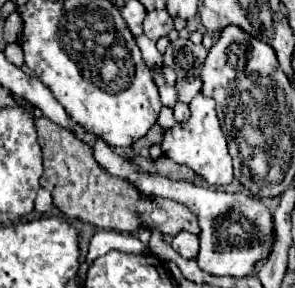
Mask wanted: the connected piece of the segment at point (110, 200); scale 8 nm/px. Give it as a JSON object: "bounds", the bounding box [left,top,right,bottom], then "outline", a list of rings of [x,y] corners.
{"bounds":[36,118,200,234],"outline":[[[48,118],[36,120],[38,140],[44,152],[44,174],[42,188],[46,188],[56,208],[70,220],[82,220],[86,224],[94,224],[96,228],[118,230],[118,232],[136,232],[140,226],[156,228],[162,234],[178,234],[188,230],[192,234],[200,234],[200,226],[196,214],[184,204],[164,200],[164,198],[146,198],[134,186],[124,180],[118,180],[104,172],[92,158],[92,150],[82,144],[70,130],[50,122]]]}

